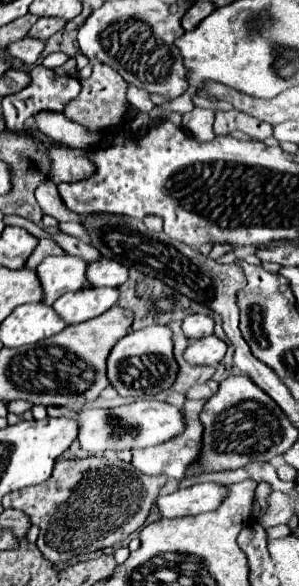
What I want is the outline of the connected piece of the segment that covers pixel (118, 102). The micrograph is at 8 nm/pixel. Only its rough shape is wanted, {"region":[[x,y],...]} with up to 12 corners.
{"region":[[93,63],[63,109],[91,133],[127,119],[123,77]]}

